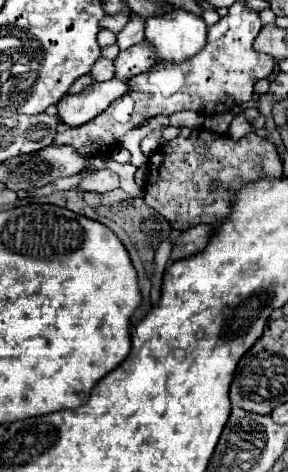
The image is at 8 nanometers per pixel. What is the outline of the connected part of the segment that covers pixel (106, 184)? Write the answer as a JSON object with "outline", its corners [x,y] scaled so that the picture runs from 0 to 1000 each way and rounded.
{"outline":[[[354,358],[354,362],[326,362],[285,375],[271,400],[278,405],[326,405],[326,409],[368,409],[410,396],[410,371],[382,358]]]}

